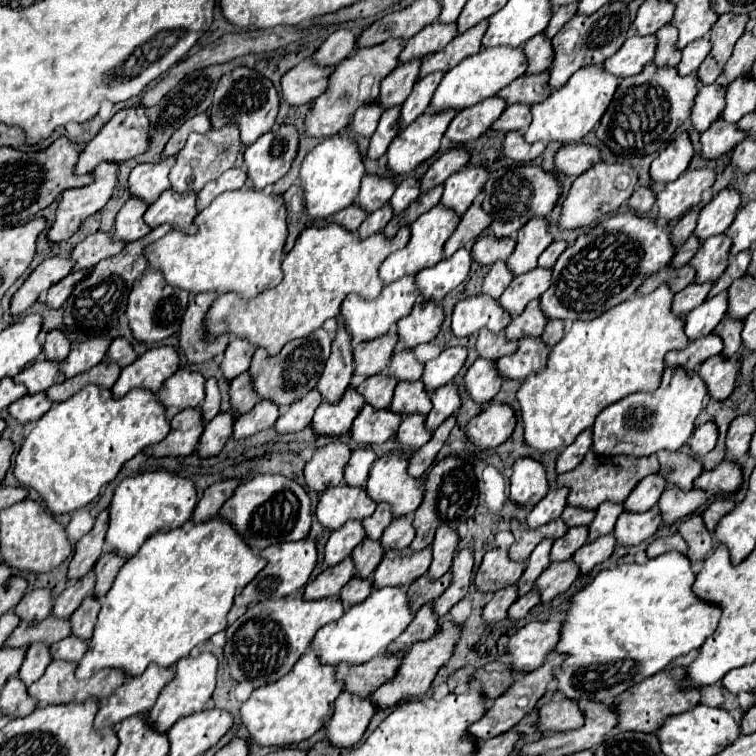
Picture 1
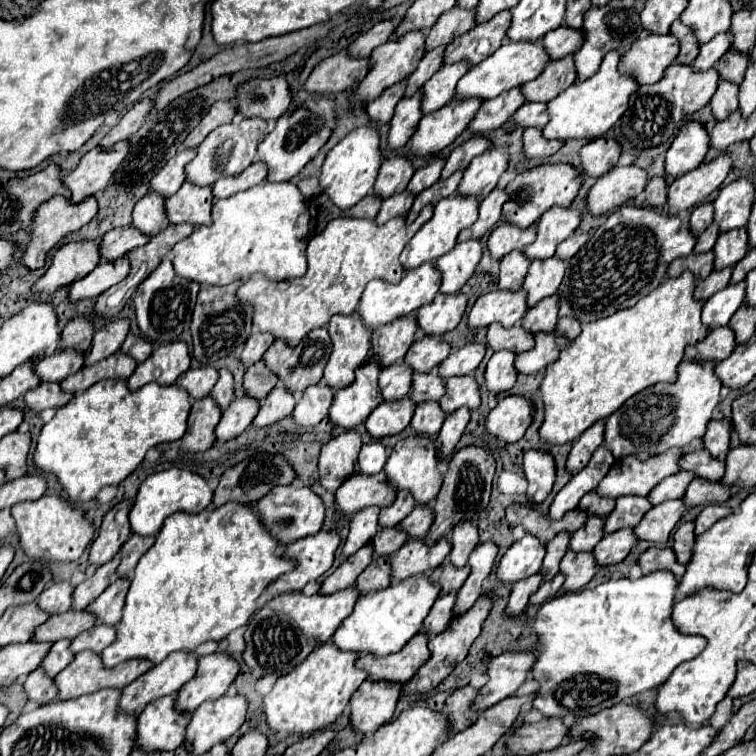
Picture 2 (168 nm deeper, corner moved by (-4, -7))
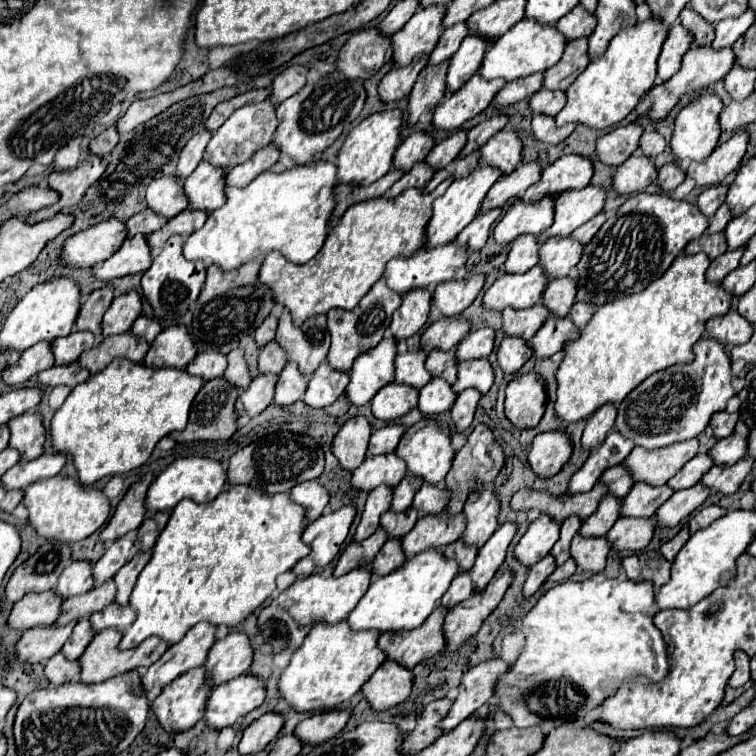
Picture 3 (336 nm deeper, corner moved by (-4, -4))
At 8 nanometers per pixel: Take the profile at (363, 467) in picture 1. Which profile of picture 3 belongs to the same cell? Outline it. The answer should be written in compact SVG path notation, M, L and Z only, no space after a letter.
M388 424L380 430L376 430L370 438L370 446L368 446L368 456L382 456L382 454L390 454L396 450L400 438L404 434L404 428L398 424Z

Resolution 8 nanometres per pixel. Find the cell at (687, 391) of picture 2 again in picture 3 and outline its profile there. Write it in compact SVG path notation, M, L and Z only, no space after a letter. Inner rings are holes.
M698 340L694 346L694 362L670 366L670 370L652 374L642 386L636 386L630 392L630 398L618 406L614 426L624 438L630 438L636 446L646 450L696 438L708 426L710 416L724 410L726 402L734 396L730 380L730 358L724 346L716 340ZM698 370L702 374L694 376Z

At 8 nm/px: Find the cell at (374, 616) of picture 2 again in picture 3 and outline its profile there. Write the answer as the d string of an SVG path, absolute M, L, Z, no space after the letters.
M426 550L406 560L402 568L394 570L388 576L374 578L368 592L356 604L356 608L348 614L348 624L354 632L362 630L378 630L384 632L404 632L414 630L424 624L424 620L438 608L442 594L448 590L452 578L458 574L458 564L454 560L446 560L442 550Z

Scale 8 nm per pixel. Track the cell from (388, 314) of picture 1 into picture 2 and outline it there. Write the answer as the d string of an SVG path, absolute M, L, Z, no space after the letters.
M426 261L418 269L406 271L404 277L400 279L400 283L386 283L386 281L380 281L380 279L372 279L364 289L358 311L364 319L364 323L370 329L376 329L380 325L386 325L394 319L406 315L406 313L412 313L412 311L420 309L424 303L432 303L438 289L440 289L440 283L442 283L442 275L438 273L434 261Z

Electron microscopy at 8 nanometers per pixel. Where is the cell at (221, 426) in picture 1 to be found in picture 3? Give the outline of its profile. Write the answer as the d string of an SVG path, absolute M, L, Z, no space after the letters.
M264 374L264 376L254 378L250 386L238 396L236 414L238 416L258 416L260 412L264 412L272 402L274 384L276 384L274 374Z

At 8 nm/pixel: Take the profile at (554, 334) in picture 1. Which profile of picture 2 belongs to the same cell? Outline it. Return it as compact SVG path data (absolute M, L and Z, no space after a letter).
M562 317L562 319L558 321L556 333L558 333L558 335L564 335L566 339L574 339L574 337L578 337L578 333L580 333L580 323L574 321L572 317Z

